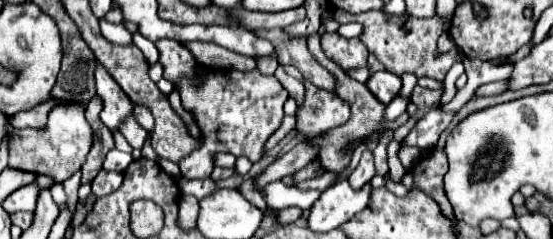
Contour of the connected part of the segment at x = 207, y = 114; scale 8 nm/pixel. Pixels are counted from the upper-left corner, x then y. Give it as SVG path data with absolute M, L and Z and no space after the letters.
M159 39L159 63L163 65L163 77L177 89L183 107L193 115L199 131L201 145L189 153L179 169L185 179L207 179L213 170L215 153L231 153L235 157L247 157L257 163L263 157L267 139L279 129L283 121L283 103L287 101L285 87L275 75L261 75L253 71L237 69L207 69L195 61L191 51L175 39Z

